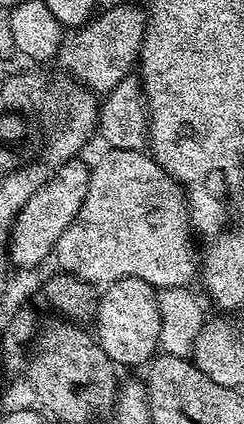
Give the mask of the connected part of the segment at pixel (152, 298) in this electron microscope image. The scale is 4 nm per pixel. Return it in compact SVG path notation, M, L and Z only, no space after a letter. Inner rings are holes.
M125 277L106 284L102 291L103 296L98 296L93 312L94 338L105 354L120 368L142 368L160 350L161 313L156 288L137 277Z

